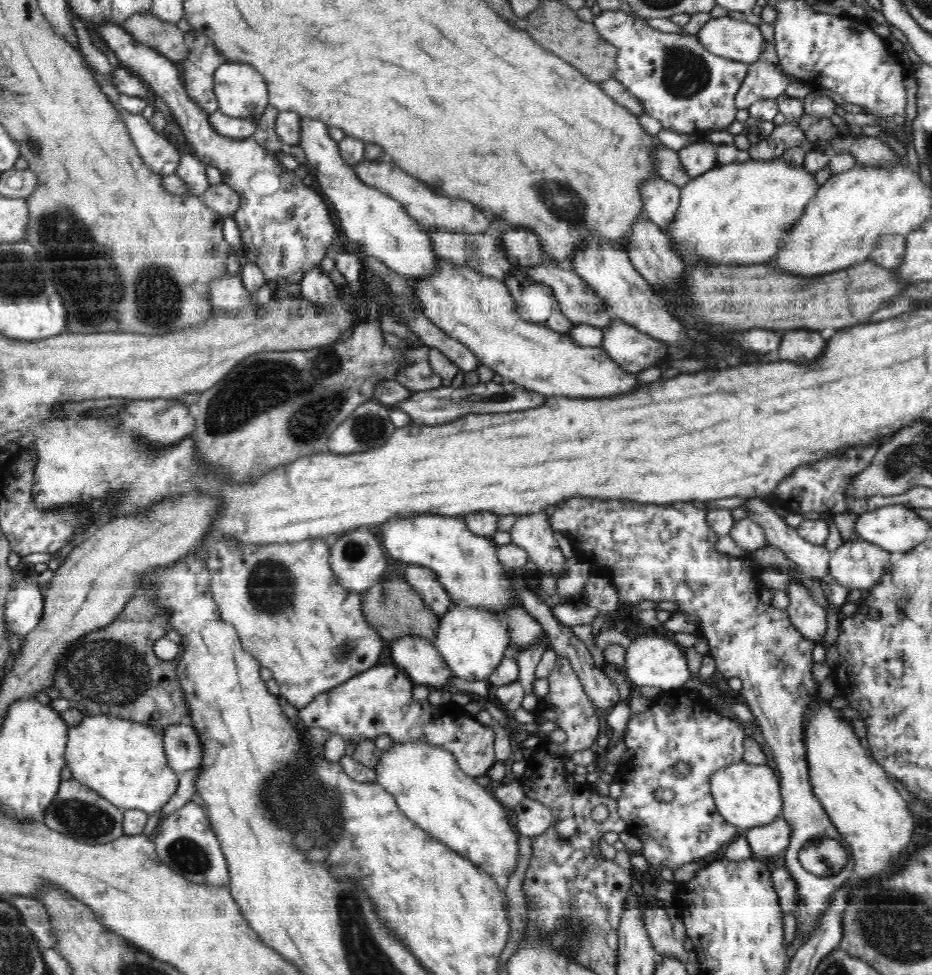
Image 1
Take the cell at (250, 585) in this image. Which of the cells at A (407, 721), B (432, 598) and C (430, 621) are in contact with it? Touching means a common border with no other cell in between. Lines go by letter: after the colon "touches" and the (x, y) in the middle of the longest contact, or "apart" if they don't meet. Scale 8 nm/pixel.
A: touches (332, 688)
B: apart
C: touches (366, 620)

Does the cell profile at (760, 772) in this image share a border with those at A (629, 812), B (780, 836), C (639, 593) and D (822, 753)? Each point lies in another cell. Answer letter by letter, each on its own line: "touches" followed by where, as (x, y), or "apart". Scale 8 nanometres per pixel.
A: touches (715, 802)
B: touches (765, 824)
C: touches (780, 792)
D: apart

